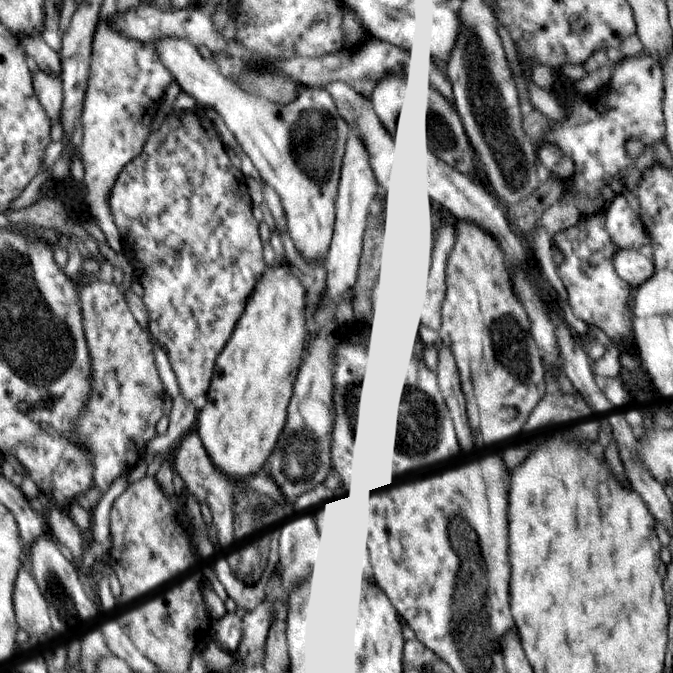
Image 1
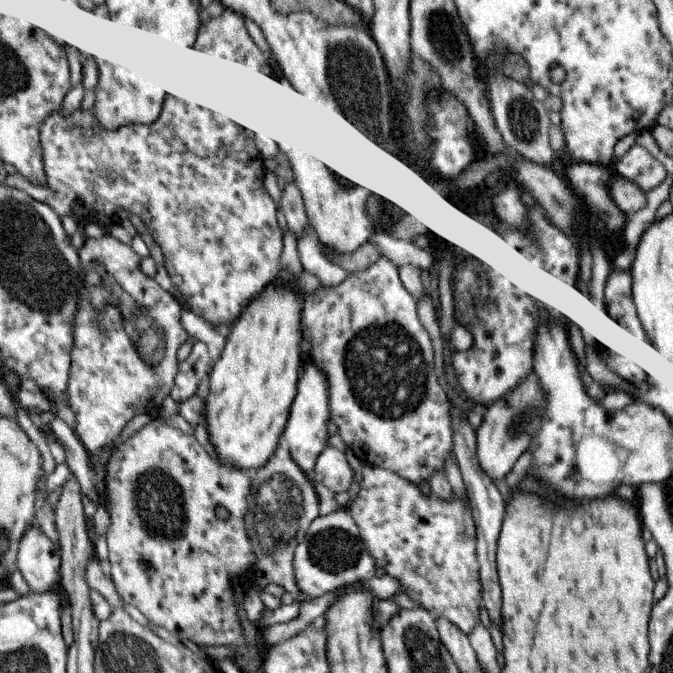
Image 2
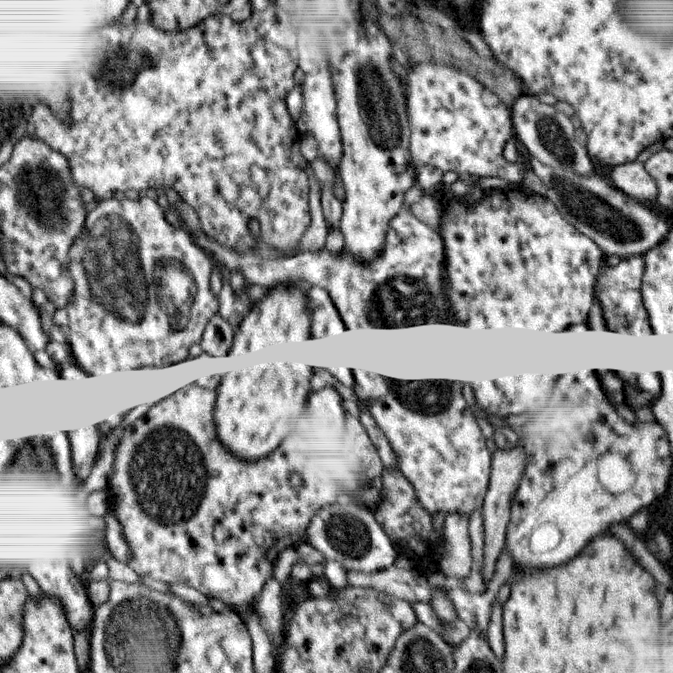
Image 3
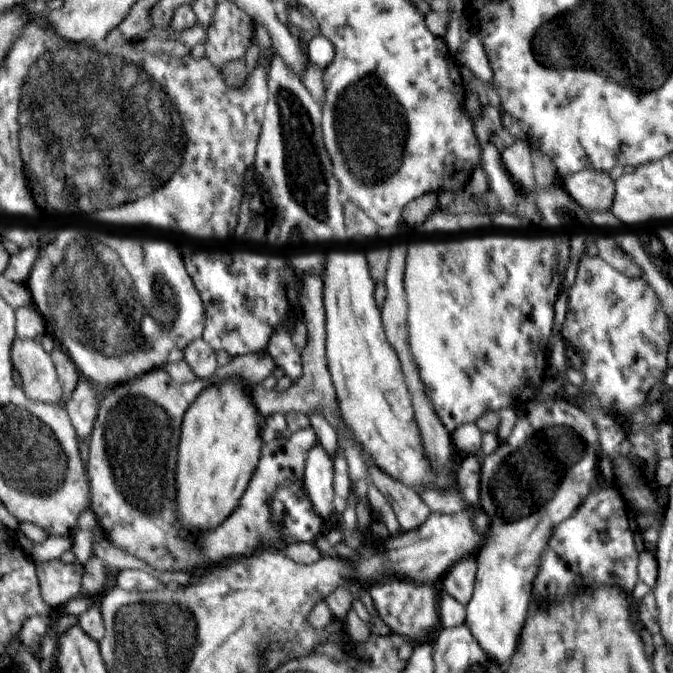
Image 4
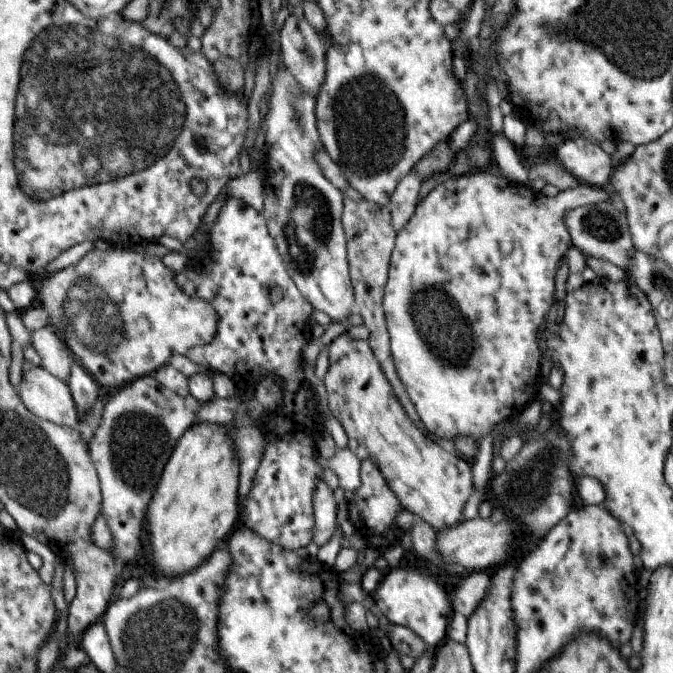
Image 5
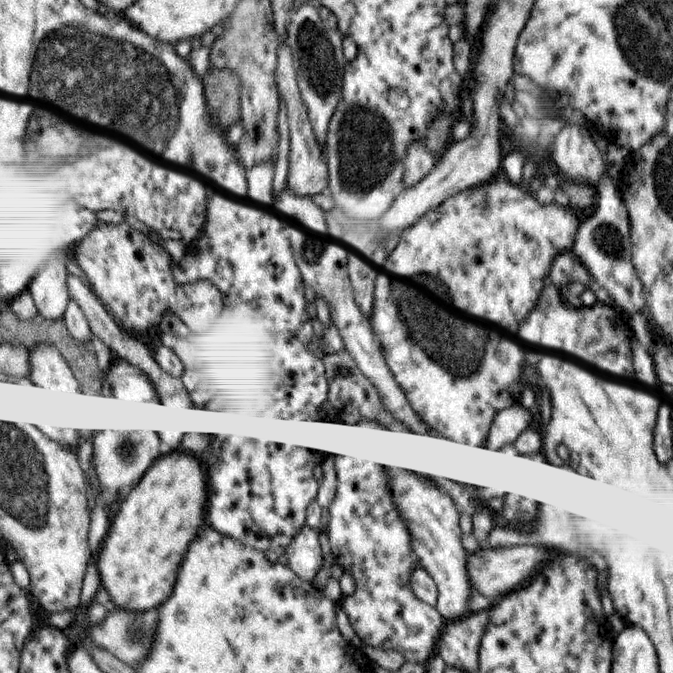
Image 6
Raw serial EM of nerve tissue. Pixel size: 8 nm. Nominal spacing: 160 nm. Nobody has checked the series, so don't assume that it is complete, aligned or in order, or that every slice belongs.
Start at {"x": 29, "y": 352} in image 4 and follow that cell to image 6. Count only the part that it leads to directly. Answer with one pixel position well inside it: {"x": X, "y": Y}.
{"x": 48, "y": 369}

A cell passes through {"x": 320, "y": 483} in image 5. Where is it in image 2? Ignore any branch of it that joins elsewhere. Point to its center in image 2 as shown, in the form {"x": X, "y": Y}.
{"x": 306, "y": 433}

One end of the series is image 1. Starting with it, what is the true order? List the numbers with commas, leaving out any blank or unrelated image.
1, 2, 3, 4, 5, 6

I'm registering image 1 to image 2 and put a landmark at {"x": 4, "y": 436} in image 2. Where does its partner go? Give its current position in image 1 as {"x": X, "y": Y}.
{"x": 0, "y": 501}

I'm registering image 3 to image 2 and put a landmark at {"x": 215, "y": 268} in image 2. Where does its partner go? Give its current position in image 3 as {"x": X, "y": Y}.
{"x": 245, "y": 220}

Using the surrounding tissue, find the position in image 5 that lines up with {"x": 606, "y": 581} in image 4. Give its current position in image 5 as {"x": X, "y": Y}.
{"x": 606, "y": 590}

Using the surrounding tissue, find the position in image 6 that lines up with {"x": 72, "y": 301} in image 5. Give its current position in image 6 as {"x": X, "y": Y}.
{"x": 77, "y": 262}

